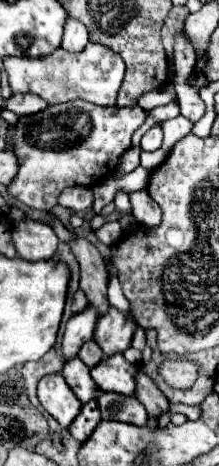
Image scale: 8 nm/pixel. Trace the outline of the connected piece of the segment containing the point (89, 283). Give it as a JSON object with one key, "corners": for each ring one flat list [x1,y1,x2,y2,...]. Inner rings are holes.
{"corners":[[76,237,72,243,68,243,80,263,80,289,84,291,88,303,98,311,98,315,106,315,110,309,106,289,108,289,108,269,104,265,104,259,100,257,98,249,82,239]]}

